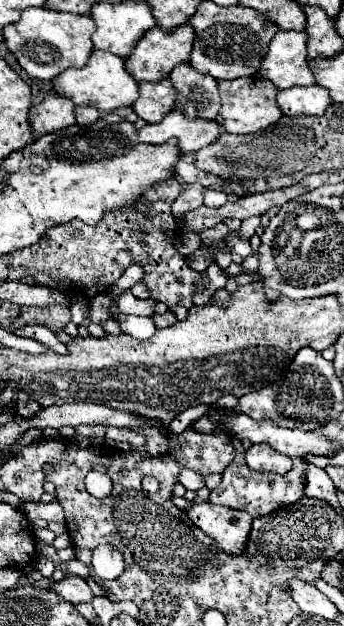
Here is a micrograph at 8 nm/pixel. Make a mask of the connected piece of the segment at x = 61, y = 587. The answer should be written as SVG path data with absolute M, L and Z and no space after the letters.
M66 574L60 582L50 580L50 590L60 594L60 598L64 598L66 602L74 602L74 604L92 602L92 598L94 598L86 580L82 580L78 576L72 576L72 574Z

